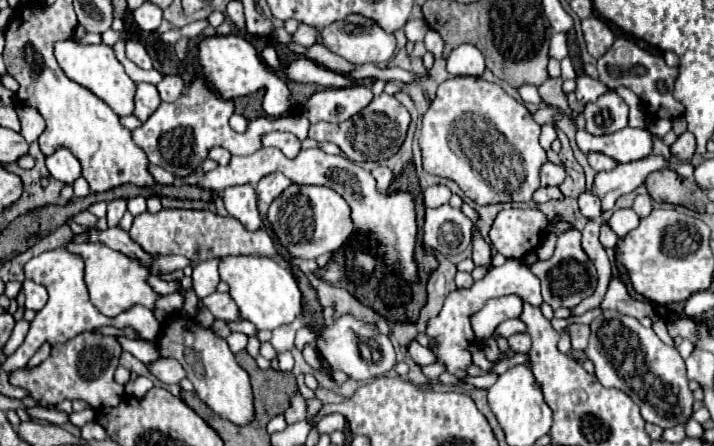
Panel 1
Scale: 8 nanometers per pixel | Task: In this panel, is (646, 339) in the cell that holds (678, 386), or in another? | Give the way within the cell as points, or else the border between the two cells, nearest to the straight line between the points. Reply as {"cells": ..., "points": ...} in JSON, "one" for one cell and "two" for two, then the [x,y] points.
{"cells":"one","points":[[658,368]]}

